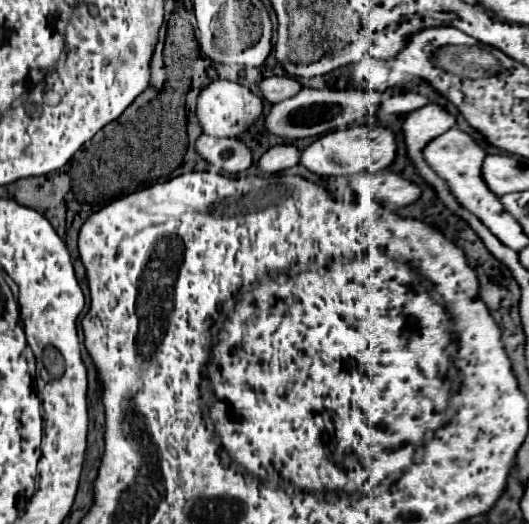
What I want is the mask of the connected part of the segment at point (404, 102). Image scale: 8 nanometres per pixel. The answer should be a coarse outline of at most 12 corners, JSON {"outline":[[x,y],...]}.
{"outline":[[416,92],[386,98],[386,114],[408,114],[428,104]]}

